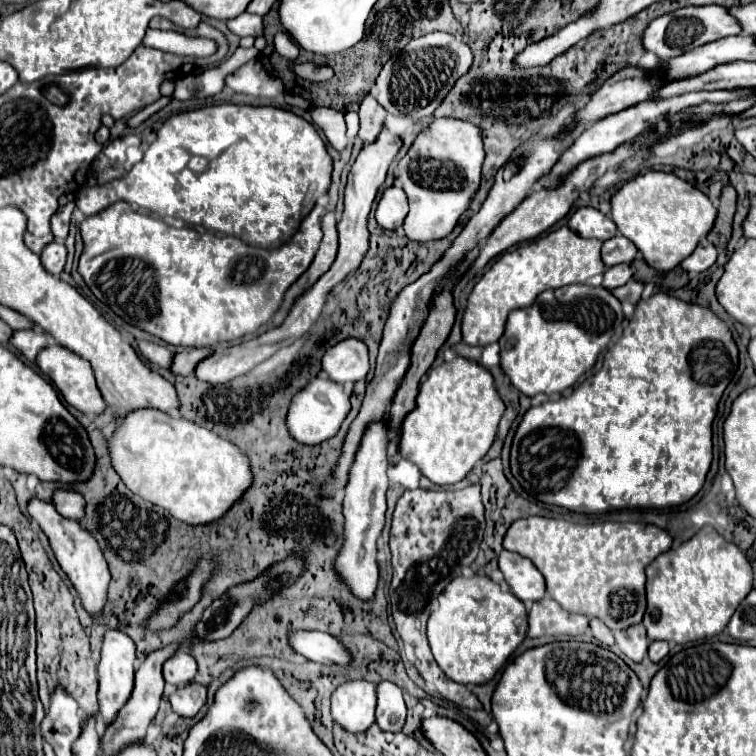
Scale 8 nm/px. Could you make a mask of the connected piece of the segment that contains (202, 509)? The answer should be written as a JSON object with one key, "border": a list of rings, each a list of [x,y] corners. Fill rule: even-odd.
{"border":[[[157,409],[129,413],[109,439],[111,463],[123,483],[189,525],[221,519],[251,487],[247,455],[213,431]]]}

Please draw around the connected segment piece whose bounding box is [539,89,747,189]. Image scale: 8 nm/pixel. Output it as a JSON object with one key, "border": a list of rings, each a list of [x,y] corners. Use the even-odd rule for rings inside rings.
{"border":[[[733,89],[733,91],[715,91],[715,93],[687,93],[687,95],[681,95],[681,97],[671,97],[671,99],[659,99],[659,101],[643,101],[643,103],[637,103],[633,107],[627,107],[627,111],[619,111],[619,113],[613,113],[613,115],[607,115],[605,119],[597,121],[595,125],[587,127],[585,131],[579,133],[579,137],[573,141],[573,145],[559,157],[559,163],[555,163],[555,167],[551,167],[549,175],[545,175],[539,185],[545,187],[545,189],[555,189],[561,185],[561,179],[571,173],[579,163],[591,159],[591,157],[597,157],[597,155],[603,155],[603,153],[611,153],[615,151],[619,145],[623,143],[631,143],[631,139],[639,137],[643,131],[647,131],[651,125],[657,125],[661,121],[665,121],[667,117],[687,109],[687,107],[693,107],[693,105],[701,105],[703,101],[713,101],[713,103],[721,103],[721,101],[731,101],[731,99],[737,99],[737,97],[743,97],[747,95],[747,89]]]}

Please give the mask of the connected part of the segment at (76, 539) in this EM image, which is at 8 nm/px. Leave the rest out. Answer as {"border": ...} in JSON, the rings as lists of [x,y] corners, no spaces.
{"border":[[[37,497],[29,499],[27,511],[29,511],[31,519],[35,519],[39,523],[39,527],[43,529],[43,533],[49,537],[51,549],[53,549],[61,569],[65,571],[65,575],[73,583],[73,587],[75,587],[75,591],[81,599],[83,609],[89,615],[101,615],[103,607],[105,607],[105,601],[107,601],[107,587],[109,587],[109,581],[111,581],[111,573],[107,569],[107,561],[105,561],[103,553],[99,551],[99,545],[91,537],[91,533],[83,531],[79,523],[61,517],[51,503],[41,501]]]}

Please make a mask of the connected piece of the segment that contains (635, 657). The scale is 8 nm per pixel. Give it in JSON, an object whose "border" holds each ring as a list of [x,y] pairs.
{"border":[[[631,625],[627,629],[615,631],[615,641],[619,649],[631,659],[631,661],[641,661],[647,655],[649,649],[649,639],[645,635],[643,625]]]}

